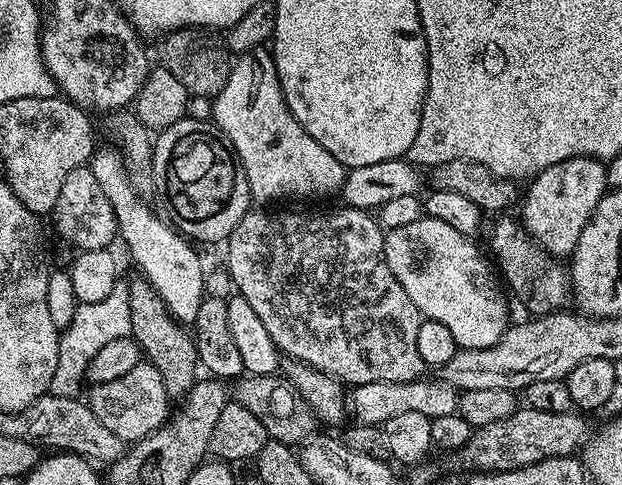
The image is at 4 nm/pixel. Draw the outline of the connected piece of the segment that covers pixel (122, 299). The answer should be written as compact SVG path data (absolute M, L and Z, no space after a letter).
M117 286L107 298L101 302L88 304L76 303L75 313L62 329L59 338L59 353L57 354L57 368L51 379L51 388L67 390L71 384L71 375L74 372L82 373L86 369L89 358L101 350L101 346L109 342L117 342L119 338L131 336L131 293L126 287Z

